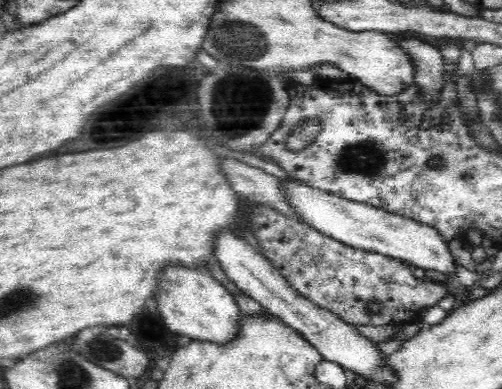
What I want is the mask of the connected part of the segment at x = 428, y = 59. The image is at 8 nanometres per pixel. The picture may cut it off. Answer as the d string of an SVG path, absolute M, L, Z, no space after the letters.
M416 38L402 39L399 45L415 62L414 83L420 85L422 93L429 95L442 92L445 85L444 65L446 61L442 57L441 50Z

